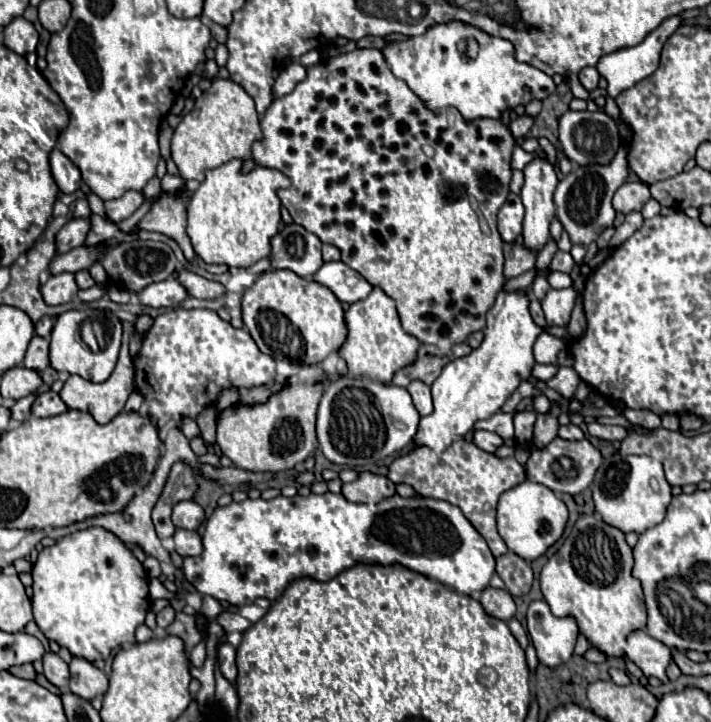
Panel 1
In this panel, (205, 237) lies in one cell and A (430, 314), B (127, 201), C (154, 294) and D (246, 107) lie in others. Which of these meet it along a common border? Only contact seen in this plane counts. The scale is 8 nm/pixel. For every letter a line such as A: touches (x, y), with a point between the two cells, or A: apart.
A: touches (282, 174)
B: apart
C: apart
D: touches (227, 162)

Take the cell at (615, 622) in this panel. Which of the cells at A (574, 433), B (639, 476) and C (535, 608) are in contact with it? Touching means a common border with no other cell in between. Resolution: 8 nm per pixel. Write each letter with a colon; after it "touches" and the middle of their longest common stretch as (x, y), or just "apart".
A: apart
B: touches (610, 524)
C: touches (562, 616)

